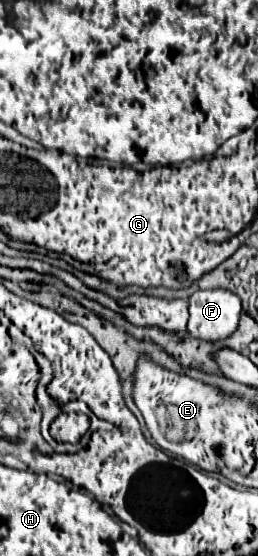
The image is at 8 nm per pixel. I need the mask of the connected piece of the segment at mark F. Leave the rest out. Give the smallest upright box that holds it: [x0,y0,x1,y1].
[189,290,241,342]

